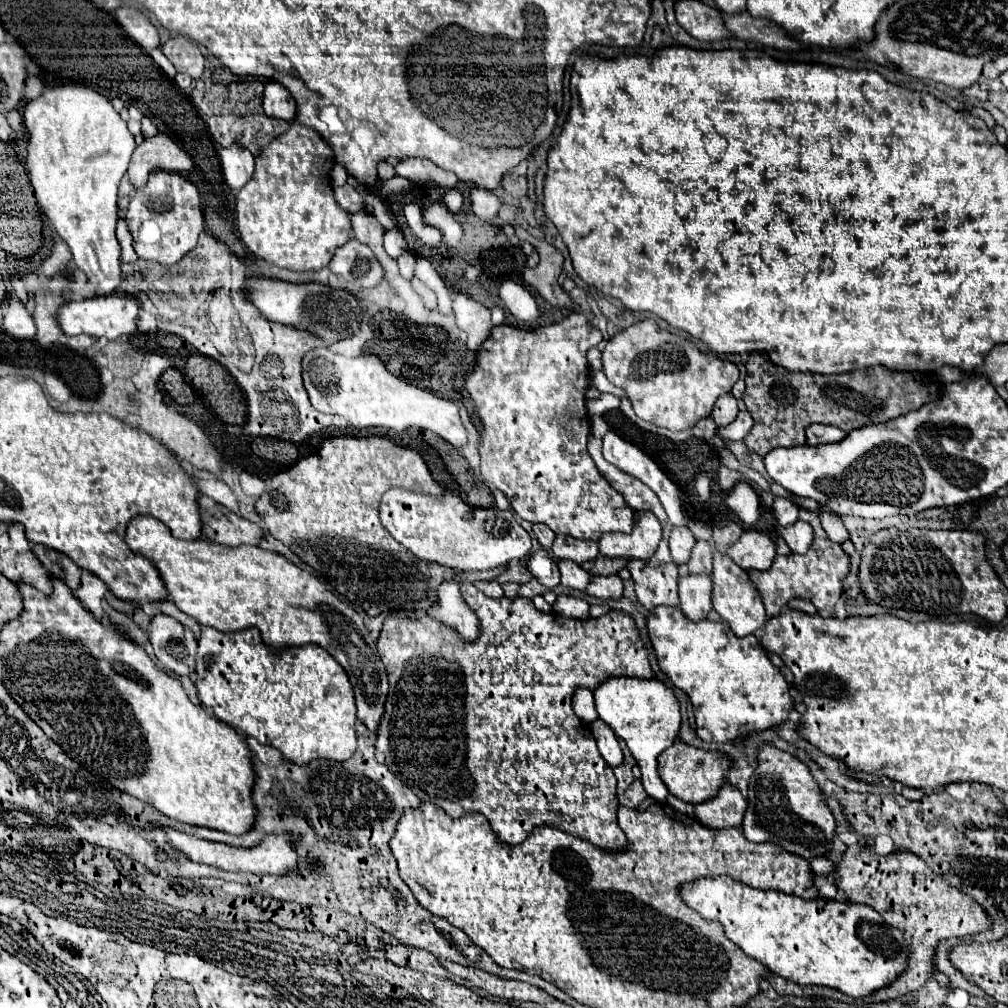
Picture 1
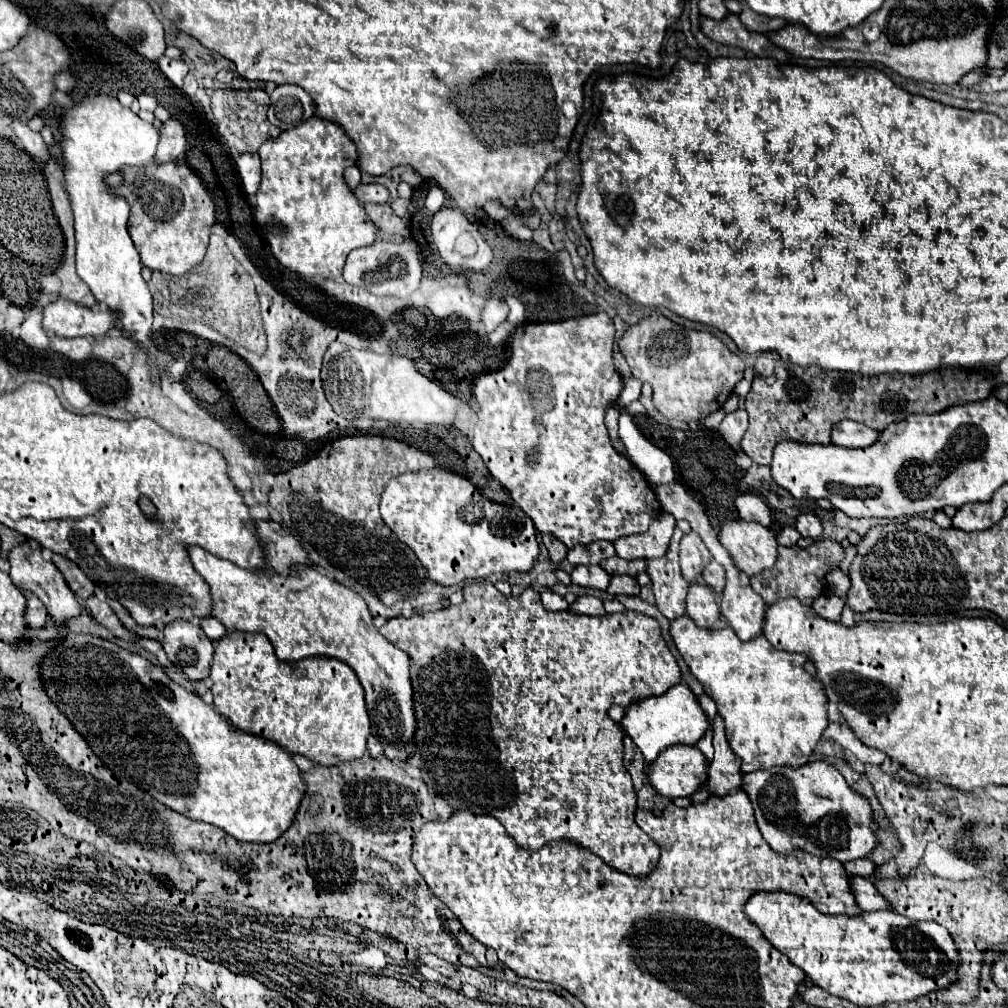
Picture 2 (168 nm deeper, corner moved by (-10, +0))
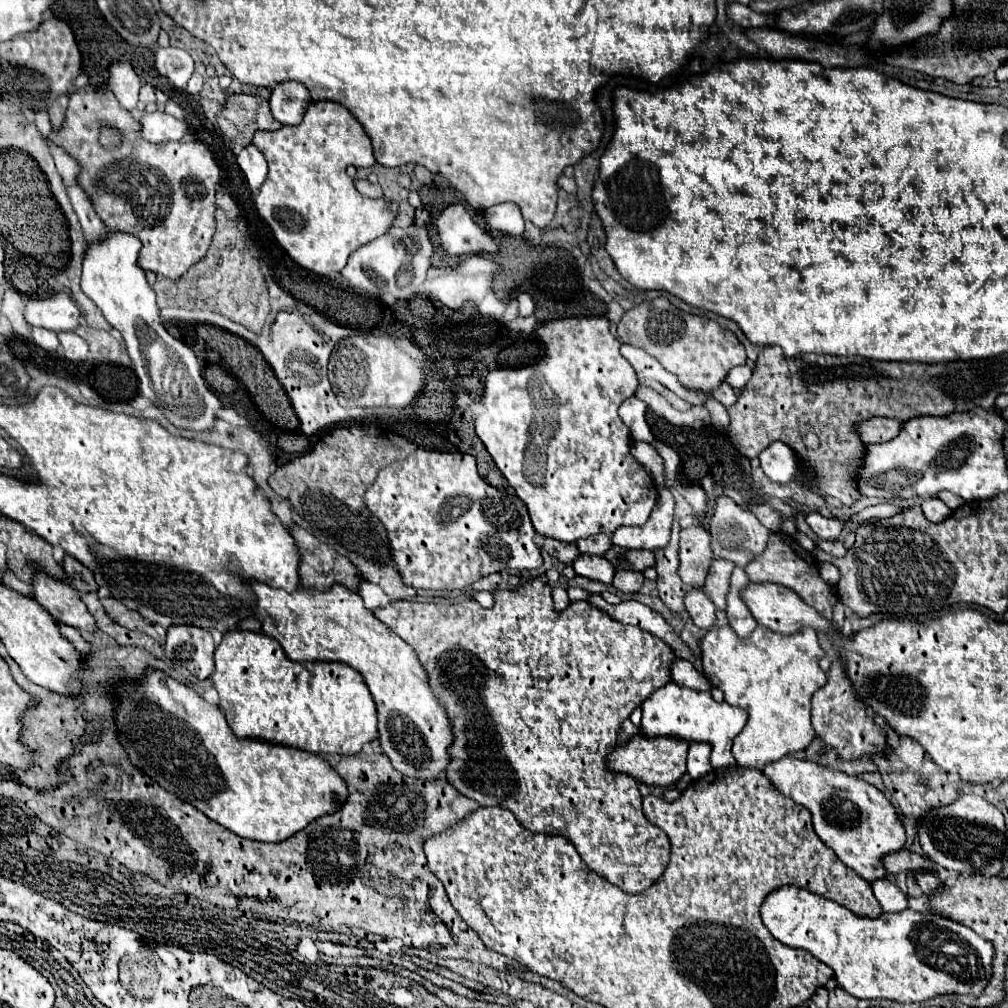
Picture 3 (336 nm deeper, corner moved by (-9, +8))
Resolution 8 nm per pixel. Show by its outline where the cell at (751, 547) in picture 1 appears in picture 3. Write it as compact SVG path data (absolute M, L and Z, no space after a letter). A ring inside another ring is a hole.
M719 496L717 498L717 508L715 514L709 522L709 532L711 532L711 546L713 546L713 554L717 558L725 558L735 562L737 566L745 568L747 562L751 562L751 558L755 558L755 554L761 554L767 546L767 538L769 538L769 530L755 518L755 514L747 508L737 506L729 496Z

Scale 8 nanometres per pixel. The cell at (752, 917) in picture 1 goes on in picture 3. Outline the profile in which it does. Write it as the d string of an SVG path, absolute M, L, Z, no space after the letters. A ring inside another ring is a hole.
M783 886L771 892L763 906L761 918L769 932L783 944L793 948L805 948L815 958L833 968L837 984L855 998L887 998L895 1002L925 1002L941 994L971 994L981 996L991 974L995 948L989 940L973 932L971 928L953 922L949 918L931 912L903 910L895 914L881 914L879 918L861 918L841 904L835 904L823 896L815 896L809 890Z

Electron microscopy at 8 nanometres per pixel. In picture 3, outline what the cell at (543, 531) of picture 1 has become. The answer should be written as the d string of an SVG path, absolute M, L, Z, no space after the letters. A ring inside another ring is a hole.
M545 538L543 542L543 550L547 554L551 554L553 558L557 558L563 564L573 564L579 556L579 550L575 544L567 544L567 542L555 542L553 538Z

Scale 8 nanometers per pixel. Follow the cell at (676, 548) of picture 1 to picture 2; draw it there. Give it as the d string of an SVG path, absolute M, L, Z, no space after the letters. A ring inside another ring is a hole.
M692 530L682 536L680 542L680 568L688 582L696 582L702 574L704 566L712 560L708 548L704 546L702 538Z

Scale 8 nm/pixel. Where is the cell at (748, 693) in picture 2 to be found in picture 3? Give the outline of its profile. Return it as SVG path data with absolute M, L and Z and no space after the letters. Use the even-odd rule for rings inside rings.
M715 626L705 634L701 640L701 660L707 680L723 690L725 702L749 712L747 726L737 734L733 742L733 754L739 766L761 770L769 762L775 762L791 752L805 750L809 746L809 742L815 738L815 730L811 726L811 696L827 682L827 674L819 668L819 660L823 656L825 652L821 650L817 634L811 626L803 626L789 636L773 632L765 626L757 626L751 638L739 638L731 626Z

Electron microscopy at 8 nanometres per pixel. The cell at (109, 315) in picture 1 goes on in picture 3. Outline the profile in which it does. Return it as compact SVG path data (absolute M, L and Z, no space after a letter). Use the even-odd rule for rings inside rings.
M53 294L45 300L29 300L25 304L25 320L29 326L41 326L53 332L75 330L81 312L67 294Z

